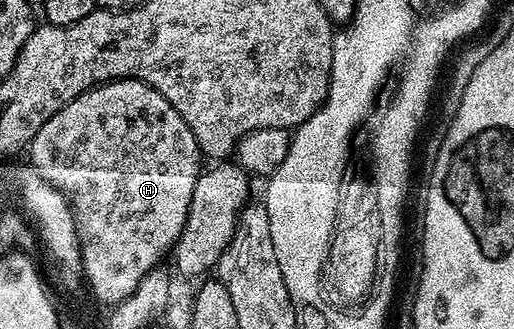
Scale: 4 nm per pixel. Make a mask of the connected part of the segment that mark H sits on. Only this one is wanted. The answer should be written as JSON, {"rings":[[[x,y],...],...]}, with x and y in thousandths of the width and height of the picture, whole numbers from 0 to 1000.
{"rings":[[[235,240],[214,246],[198,258],[189,258],[185,271],[169,271],[152,301],[128,313],[113,350],[89,362],[82,386],[66,410],[60,441],[53,450],[53,486],[68,514],[80,544],[113,578],[132,614],[140,638],[142,675],[148,684],[150,726],[158,769],[158,799],[161,805],[161,851],[169,875],[208,933],[233,927],[247,903],[261,897],[268,860],[284,848],[284,836],[294,818],[305,815],[319,778],[333,772],[342,751],[342,729],[354,714],[354,690],[362,690],[362,653],[370,641],[370,605],[377,593],[377,556],[385,556],[393,523],[393,468],[385,435],[377,422],[377,398],[362,386],[362,362],[323,313],[323,301],[300,264],[292,264],[280,246],[251,246]]]}

